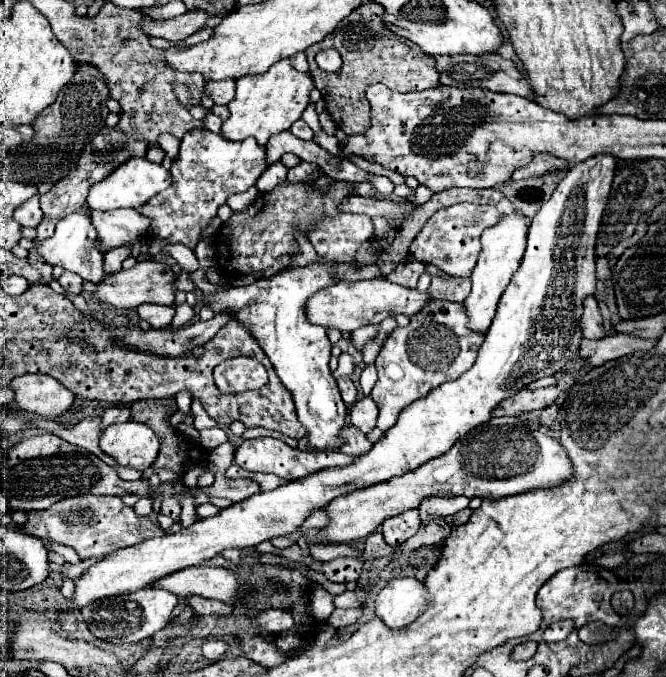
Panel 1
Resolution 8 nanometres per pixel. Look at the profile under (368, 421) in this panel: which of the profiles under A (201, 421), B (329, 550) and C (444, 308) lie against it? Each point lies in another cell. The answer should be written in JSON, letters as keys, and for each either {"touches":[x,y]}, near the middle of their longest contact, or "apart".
{"A":"apart","B":"apart","C":{"touches":[377,408]}}

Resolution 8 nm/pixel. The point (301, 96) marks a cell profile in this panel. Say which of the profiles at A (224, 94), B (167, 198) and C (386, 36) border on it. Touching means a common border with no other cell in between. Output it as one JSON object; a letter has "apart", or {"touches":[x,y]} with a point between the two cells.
{"A":{"touches":[234,93]},"B":{"touches":[243,140]},"C":{"touches":[312,79]}}

